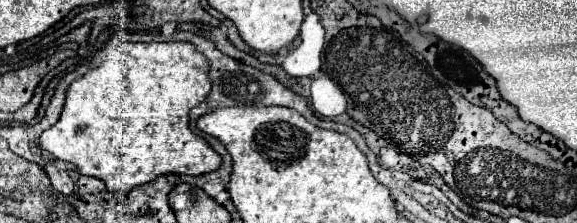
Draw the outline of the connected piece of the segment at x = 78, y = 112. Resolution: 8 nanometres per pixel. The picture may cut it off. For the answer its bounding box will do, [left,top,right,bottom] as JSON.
[40,42,222,192]

